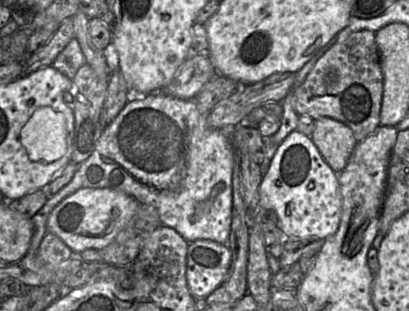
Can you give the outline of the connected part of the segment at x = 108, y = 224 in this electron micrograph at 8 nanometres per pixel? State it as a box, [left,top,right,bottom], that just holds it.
[47,188,140,254]

